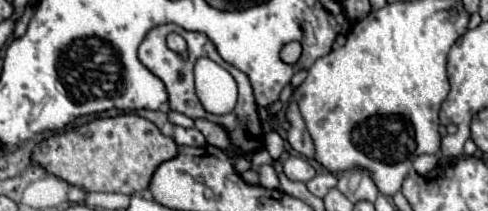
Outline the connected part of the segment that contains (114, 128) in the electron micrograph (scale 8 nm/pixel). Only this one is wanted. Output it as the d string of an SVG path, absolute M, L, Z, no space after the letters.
M138 115L102 117L90 123L78 125L70 131L52 135L38 143L32 151L32 161L46 167L52 175L64 177L64 181L78 185L86 191L124 193L134 195L148 189L150 179L160 163L174 159L178 145L172 137L166 137L158 127Z

